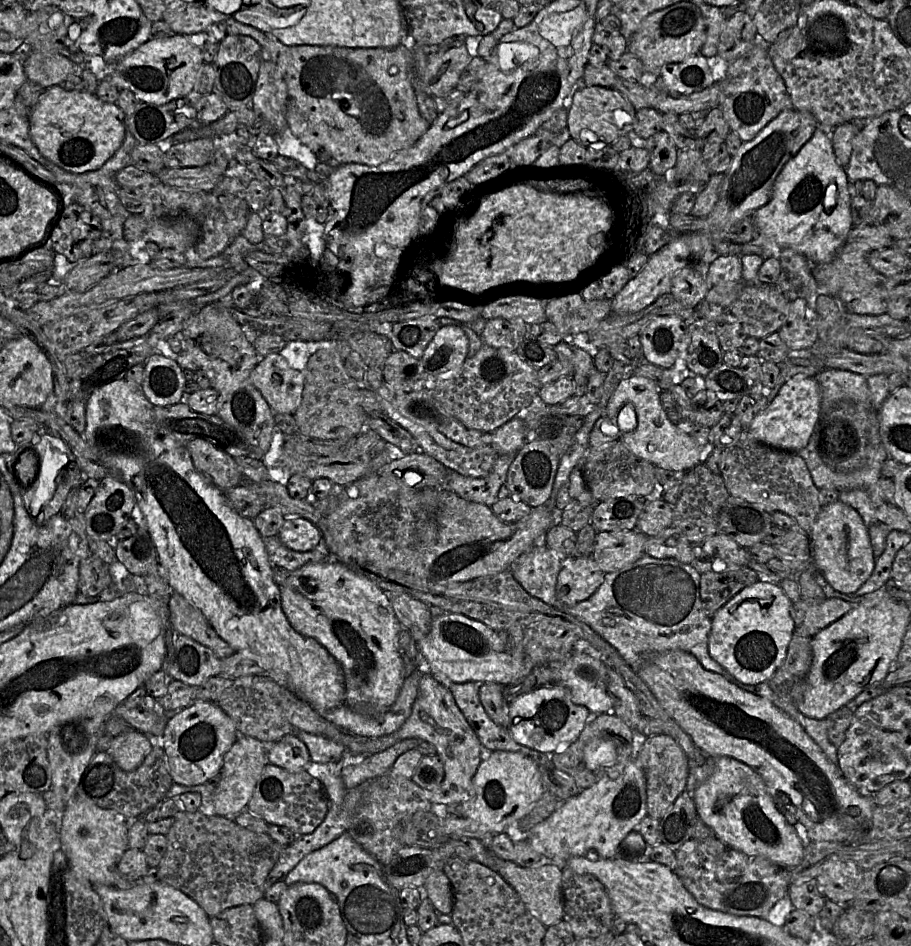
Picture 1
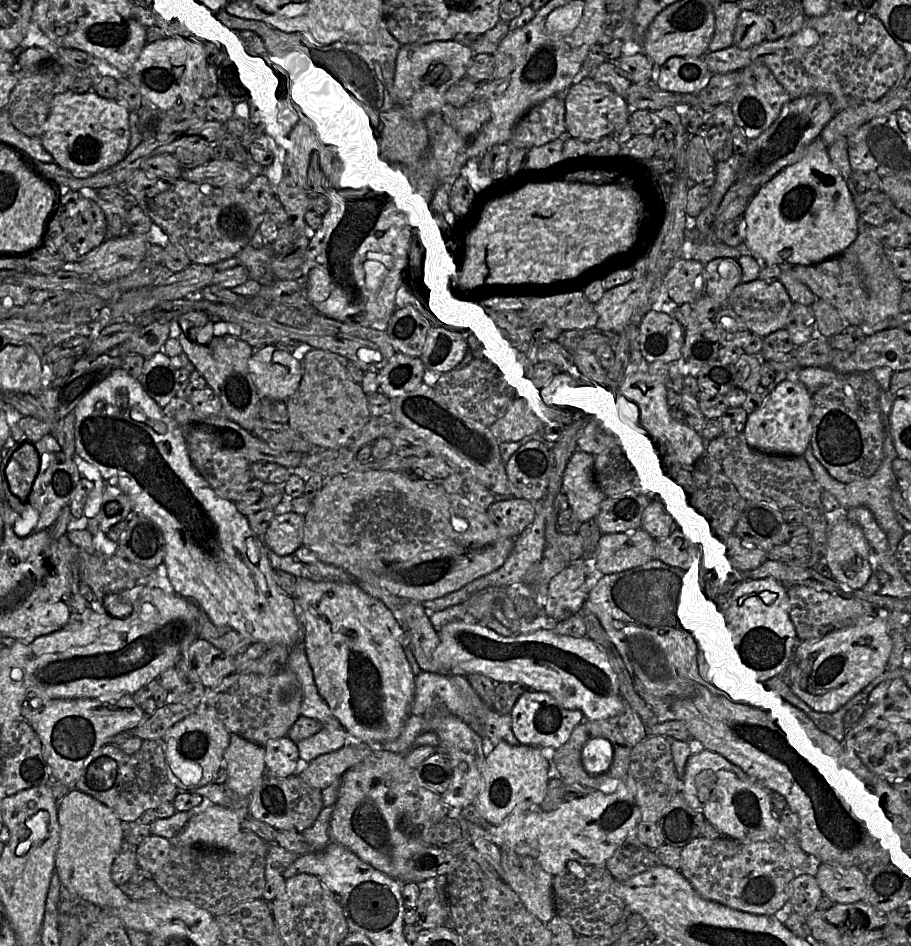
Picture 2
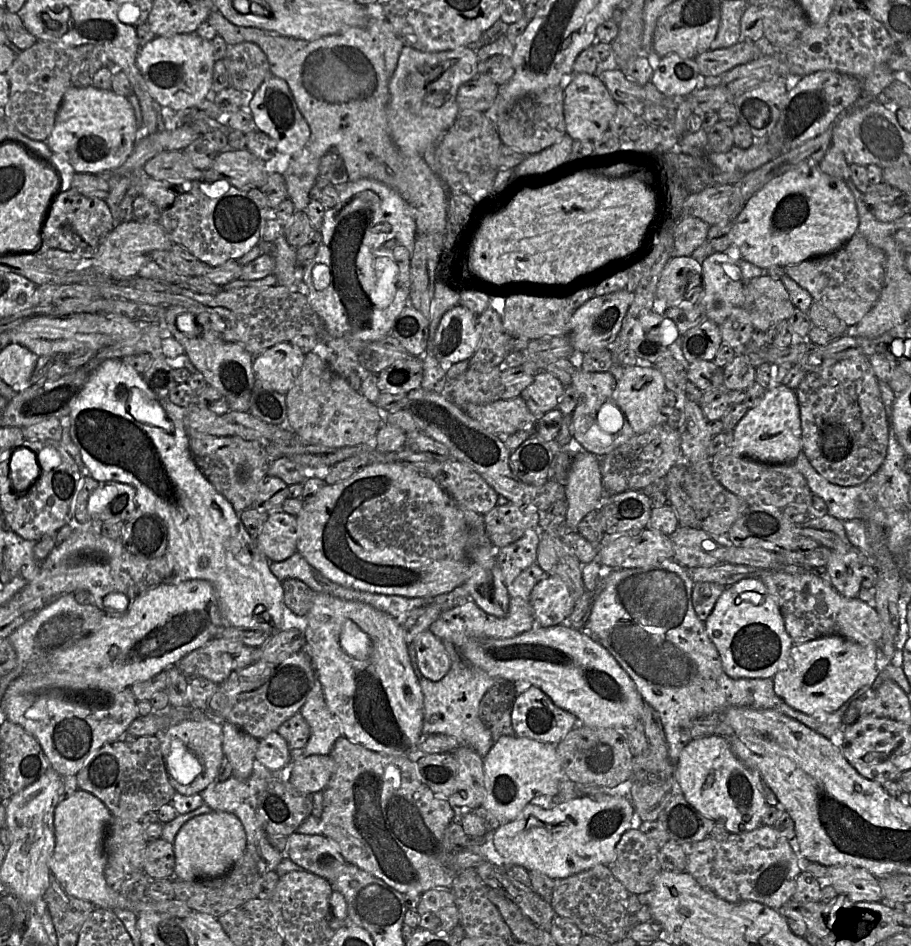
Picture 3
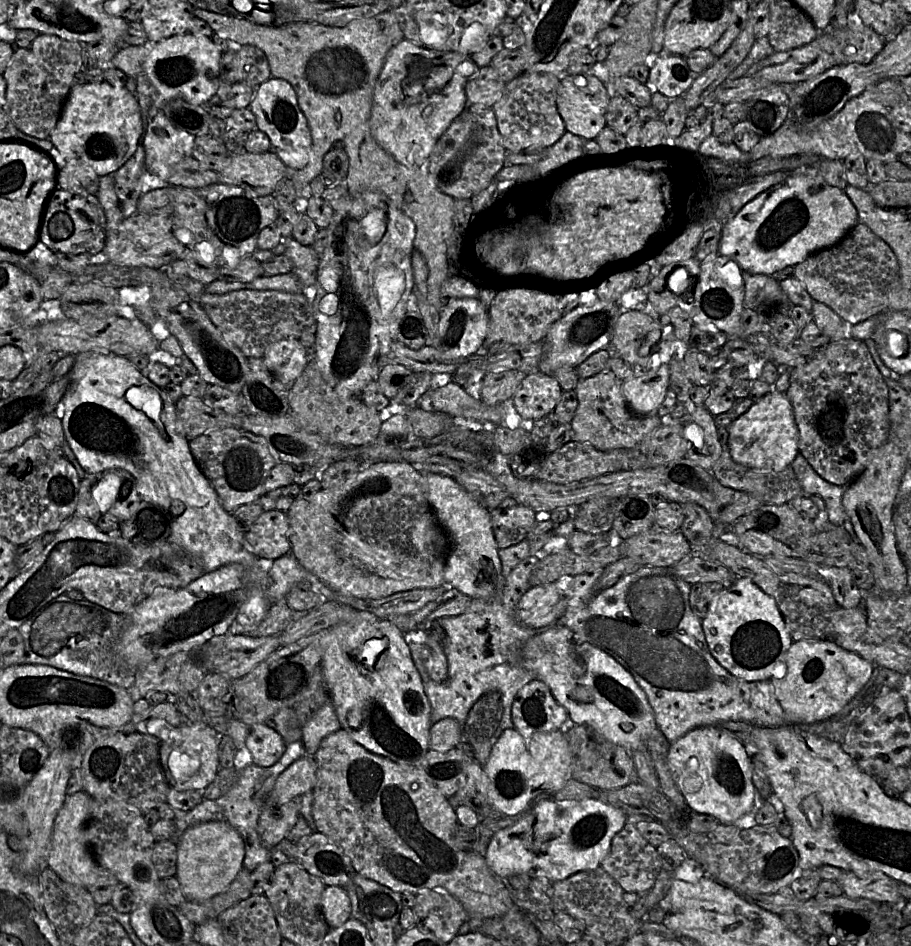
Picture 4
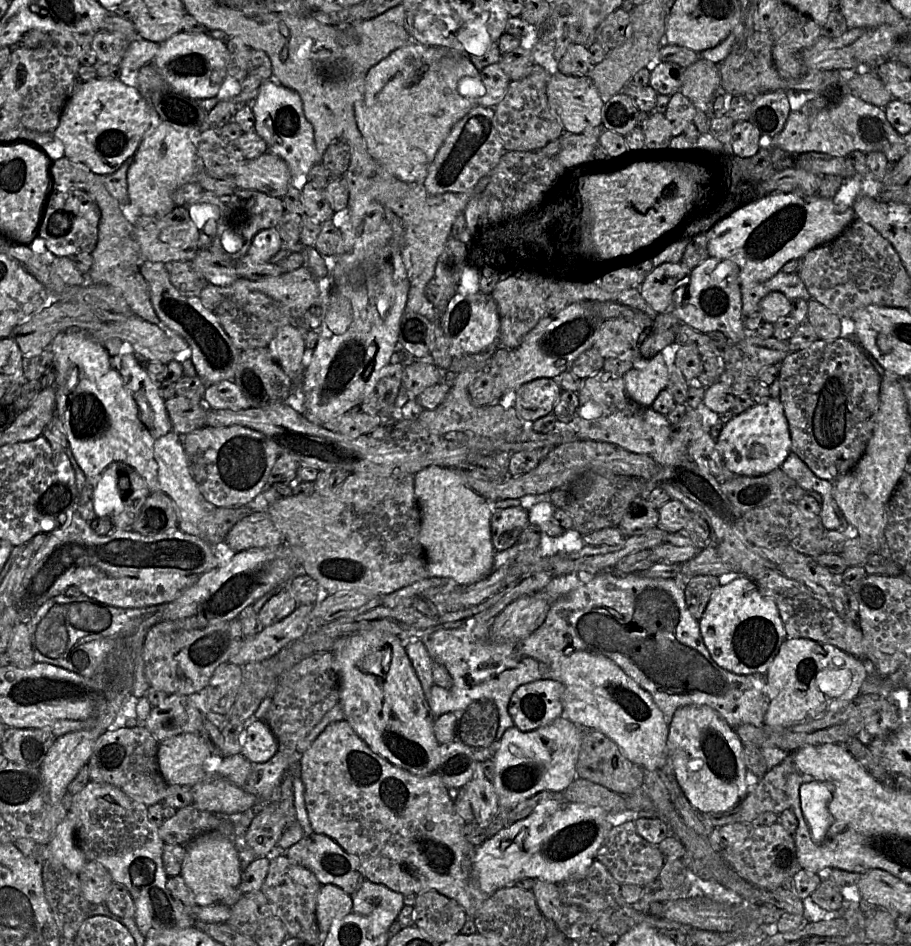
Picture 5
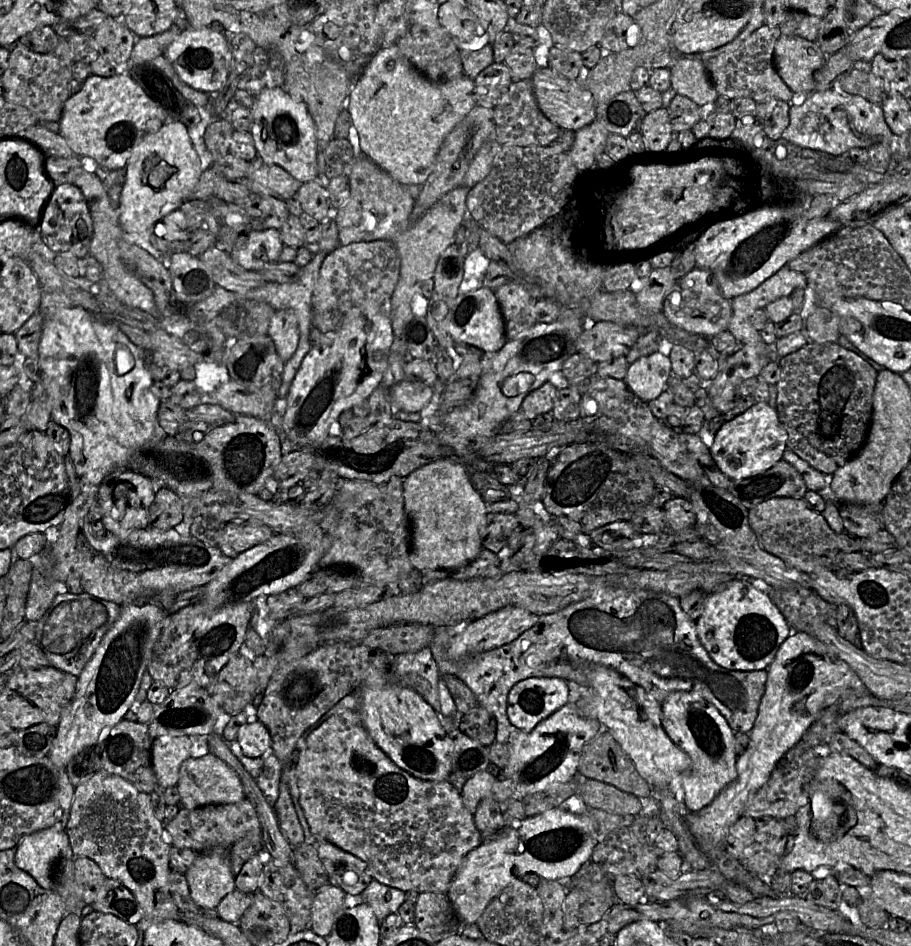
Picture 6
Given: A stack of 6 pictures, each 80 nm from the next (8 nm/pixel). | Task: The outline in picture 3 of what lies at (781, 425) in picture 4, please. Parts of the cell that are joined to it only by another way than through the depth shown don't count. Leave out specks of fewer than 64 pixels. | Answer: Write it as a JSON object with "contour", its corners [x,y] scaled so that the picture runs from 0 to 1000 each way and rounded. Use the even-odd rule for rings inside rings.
{"contour":[[[857,405],[844,410],[839,421],[820,434],[802,457],[802,471],[812,482],[836,489],[872,489],[880,477],[879,441],[873,412]]]}

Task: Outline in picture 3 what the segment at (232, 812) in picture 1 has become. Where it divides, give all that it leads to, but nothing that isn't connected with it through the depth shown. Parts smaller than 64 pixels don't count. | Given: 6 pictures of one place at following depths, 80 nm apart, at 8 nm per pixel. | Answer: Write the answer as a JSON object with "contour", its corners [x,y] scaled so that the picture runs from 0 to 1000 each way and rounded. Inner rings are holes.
{"contour":[[[246,763],[244,766],[245,795],[256,811],[256,820],[270,825],[279,813],[284,782],[261,767]]]}

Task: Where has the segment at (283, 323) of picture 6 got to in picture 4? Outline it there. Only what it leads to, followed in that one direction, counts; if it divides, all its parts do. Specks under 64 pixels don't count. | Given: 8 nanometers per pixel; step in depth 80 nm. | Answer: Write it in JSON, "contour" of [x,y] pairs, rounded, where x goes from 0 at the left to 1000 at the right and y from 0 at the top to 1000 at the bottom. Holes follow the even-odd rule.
{"contour":[[[327,357],[299,363],[288,377],[294,391],[314,408],[319,408],[338,383],[338,374]]]}

